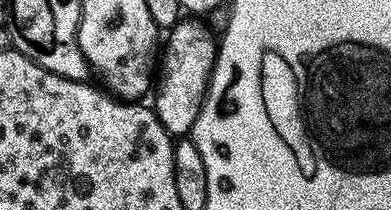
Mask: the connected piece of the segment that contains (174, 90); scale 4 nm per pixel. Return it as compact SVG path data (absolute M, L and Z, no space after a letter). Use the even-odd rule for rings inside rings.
M183 17L168 32L169 39L165 41L161 60L159 63L159 76L155 87L155 100L153 106L158 114L158 119L165 126L167 132L173 137L190 136L193 125L199 116L199 110L203 104L203 98L207 95L207 89L211 85L211 74L215 68L215 56L217 54L216 36L211 36L211 31L206 27L206 22L195 17Z

